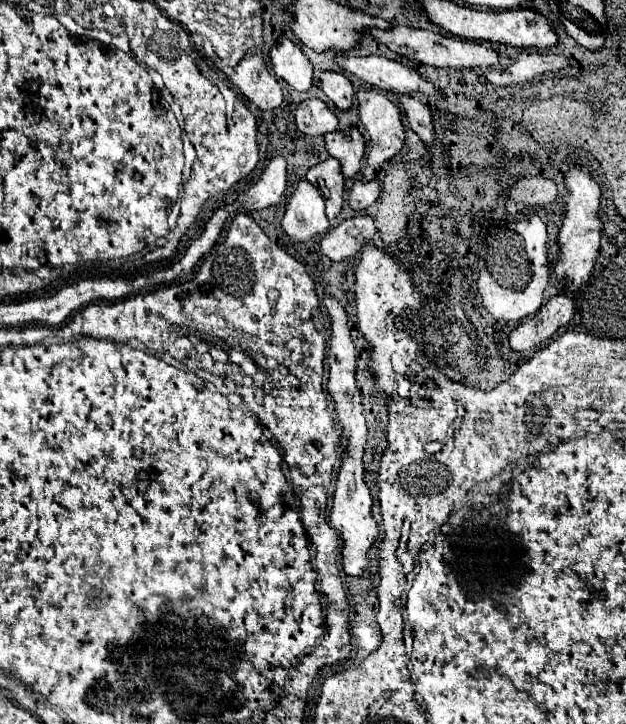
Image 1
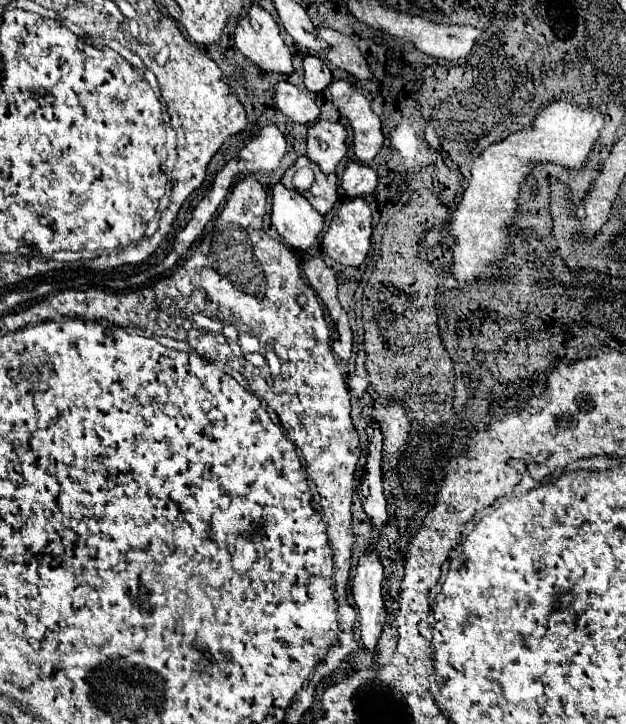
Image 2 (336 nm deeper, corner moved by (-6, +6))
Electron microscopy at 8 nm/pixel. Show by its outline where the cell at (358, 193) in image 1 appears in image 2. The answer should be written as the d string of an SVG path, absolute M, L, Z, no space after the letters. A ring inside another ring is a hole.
M351 162L341 178L341 186L349 198L367 196L377 188L377 172L361 162Z

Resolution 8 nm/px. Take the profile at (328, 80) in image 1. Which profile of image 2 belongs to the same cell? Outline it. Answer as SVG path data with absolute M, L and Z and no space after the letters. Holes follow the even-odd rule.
M313 54L305 56L303 68L305 68L305 86L307 86L307 90L311 90L315 94L323 94L335 80L331 68Z

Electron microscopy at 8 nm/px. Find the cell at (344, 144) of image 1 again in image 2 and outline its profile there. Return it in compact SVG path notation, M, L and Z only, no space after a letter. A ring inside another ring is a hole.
M317 120L307 130L307 156L319 164L323 174L335 172L347 154L347 128L339 122Z

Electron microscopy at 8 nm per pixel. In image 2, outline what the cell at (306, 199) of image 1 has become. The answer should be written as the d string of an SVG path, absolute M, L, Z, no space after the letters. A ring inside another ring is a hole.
M279 182L273 186L271 224L287 244L307 250L323 230L323 216L297 190L289 190Z

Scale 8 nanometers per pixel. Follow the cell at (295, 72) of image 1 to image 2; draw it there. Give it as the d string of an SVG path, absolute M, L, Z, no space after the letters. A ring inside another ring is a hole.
M251 6L251 10L239 20L239 26L233 32L233 40L235 46L257 66L261 66L267 72L277 72L277 74L293 74L295 66L293 66L293 52L291 48L285 44L283 36L281 36L281 28L275 22L275 18L263 10L261 6Z

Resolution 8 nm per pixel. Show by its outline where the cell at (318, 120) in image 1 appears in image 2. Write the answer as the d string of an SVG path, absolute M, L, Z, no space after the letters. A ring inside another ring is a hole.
M279 82L275 86L275 104L289 120L297 124L317 122L321 114L315 96L299 90L289 82Z

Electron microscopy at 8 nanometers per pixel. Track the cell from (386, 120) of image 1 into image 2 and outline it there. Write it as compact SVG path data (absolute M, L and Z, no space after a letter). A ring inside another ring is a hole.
M337 80L329 88L331 102L343 118L349 120L355 136L355 156L359 162L369 164L383 146L383 130L379 116L371 110L369 100L347 80Z

